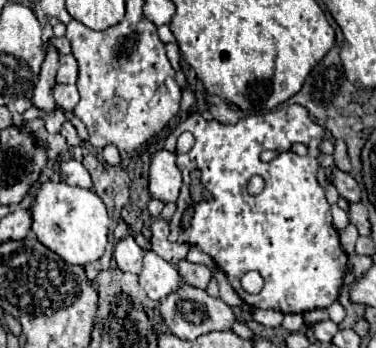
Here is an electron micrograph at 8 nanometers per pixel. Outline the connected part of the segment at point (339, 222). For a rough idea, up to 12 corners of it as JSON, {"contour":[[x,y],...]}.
{"contour":[[331,206],[333,226],[343,232],[349,224],[347,212]]}

